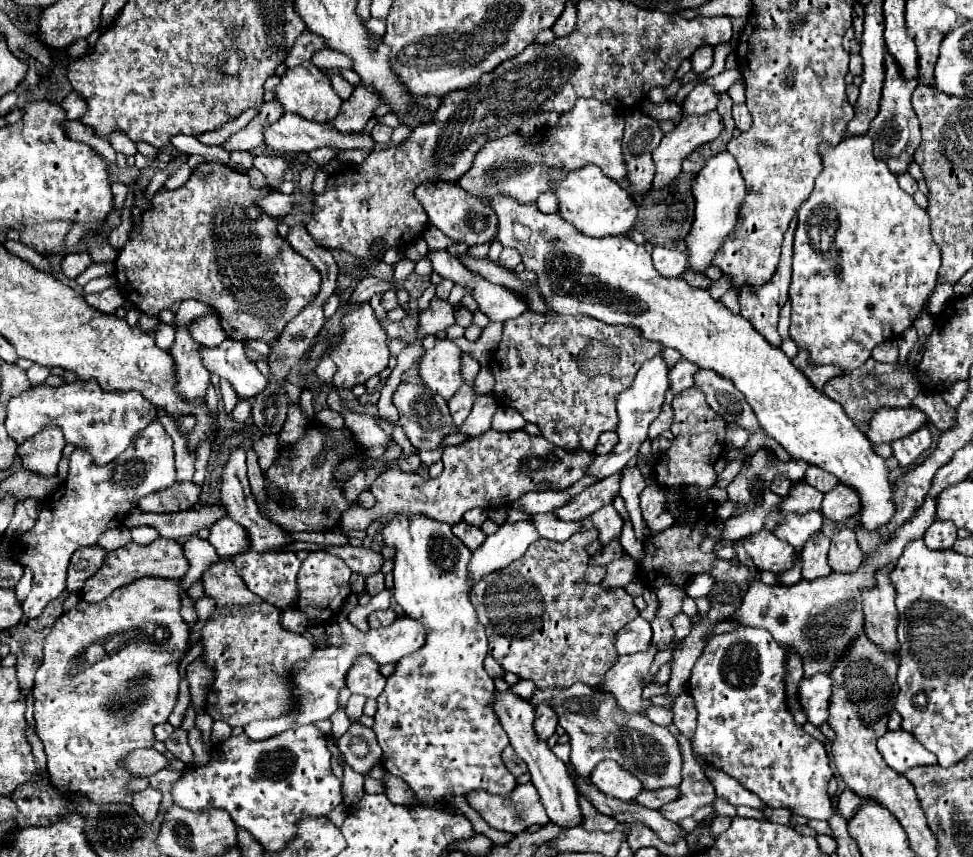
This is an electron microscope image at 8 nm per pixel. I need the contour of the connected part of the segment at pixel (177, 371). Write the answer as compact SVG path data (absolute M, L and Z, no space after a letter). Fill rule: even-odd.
M163 309L159 320L172 325L176 331L176 341L170 349L174 359L174 389L184 401L196 401L206 397L206 389L210 385L210 373L204 369L200 355L196 353L196 341L190 337L188 329L178 327L174 323L174 313L169 309Z

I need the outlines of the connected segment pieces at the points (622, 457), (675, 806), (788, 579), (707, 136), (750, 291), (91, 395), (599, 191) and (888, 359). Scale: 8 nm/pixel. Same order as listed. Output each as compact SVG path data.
M656 355L652 359L648 359L640 371L636 373L636 379L632 383L630 389L626 389L624 393L620 393L618 397L618 403L616 403L616 409L618 409L618 417L620 417L620 423L618 423L618 437L620 441L616 443L616 447L610 451L610 453L604 453L604 455L594 455L592 463L588 465L586 469L586 475L592 475L596 479L604 479L604 477L610 477L614 473L620 473L628 461L632 457L636 457L640 445L648 439L648 425L658 417L660 409L662 409L662 403L664 403L664 393L668 389L668 365L664 361L662 355Z
M678 737L682 749L682 785L678 799L660 807L664 817L670 821L680 821L682 817L690 817L696 809L704 805L712 805L716 801L716 791L710 779L704 775L702 767L692 757L692 745L684 737Z
M798 551L794 565L790 569L786 569L784 573L778 573L778 581L780 581L780 585L790 587L790 585L796 585L800 579L802 579L802 553Z
M718 111L706 115L686 117L672 133L666 133L660 145L654 149L652 159L656 163L656 175L652 187L664 187L676 179L680 173L682 159L692 153L692 149L716 139L724 123Z
M794 217L790 221L790 227L784 235L784 241L782 241L782 257L780 257L780 263L776 267L776 273L772 275L770 281L766 281L764 285L758 285L758 287L752 287L752 285L744 285L740 289L740 315L744 319L748 319L752 323L752 327L770 343L770 345L780 345L780 335L776 331L778 327L778 313L782 309L782 305L788 301L788 287L790 287L790 265L792 265L792 241L794 241L794 231L796 231L796 223L798 223L798 217Z
M74 381L62 387L30 387L8 403L6 429L16 443L40 433L44 425L60 425L66 443L90 453L96 465L106 465L116 459L138 433L156 419L156 409L136 391L102 391L96 381Z
M586 165L576 171L564 173L556 167L548 167L550 191L558 197L558 211L562 219L572 223L576 229L590 237L622 235L628 233L636 223L636 203L630 193L616 181L608 179L596 165Z
M896 339L884 341L884 345L878 345L874 349L872 357L880 363L896 363L898 361L898 343L896 343Z

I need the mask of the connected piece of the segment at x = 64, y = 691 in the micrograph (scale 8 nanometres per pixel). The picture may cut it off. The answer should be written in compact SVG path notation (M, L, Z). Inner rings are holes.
M146 577L146 579L136 579L130 585L124 585L120 589L116 589L108 599L100 601L100 603L86 603L80 601L78 607L66 611L62 617L58 617L46 637L44 643L44 661L40 665L40 669L36 671L36 679L34 679L34 719L36 719L36 735L42 739L44 743L44 751L48 757L48 777L54 785L62 785L62 789L70 789L70 791L82 791L86 793L92 801L96 803L126 803L132 805L132 795L124 793L124 785L130 779L130 775L120 767L120 761L132 751L132 749L140 749L140 747L152 747L154 745L154 725L158 723L166 723L168 715L172 713L172 707L176 705L176 697L178 697L178 685L180 685L180 661L184 659L186 647L188 647L188 625L184 623L182 615L180 615L180 585L178 581L168 581L168 579L158 579L158 577ZM132 631L132 637L128 637L128 641L124 641L120 647L116 647L114 651L108 649L108 643L112 637L116 635L124 635Z

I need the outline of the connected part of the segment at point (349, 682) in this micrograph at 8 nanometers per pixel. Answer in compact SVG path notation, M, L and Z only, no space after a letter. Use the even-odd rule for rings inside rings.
M360 657L360 661L352 665L346 677L346 687L352 693L372 699L376 699L384 691L384 685L386 677L380 673L380 665L376 665L376 661L368 661L368 657Z

